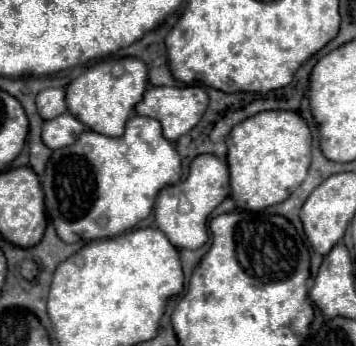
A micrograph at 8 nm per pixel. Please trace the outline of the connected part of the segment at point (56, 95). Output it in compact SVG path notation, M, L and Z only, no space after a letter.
M47 88L37 94L37 110L43 120L57 118L59 114L67 112L65 104L65 90L61 88Z

